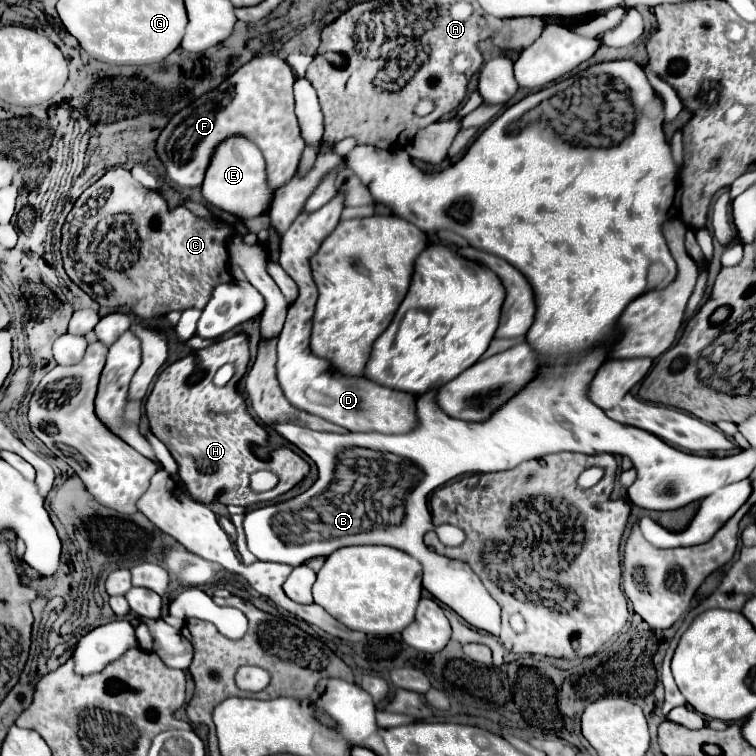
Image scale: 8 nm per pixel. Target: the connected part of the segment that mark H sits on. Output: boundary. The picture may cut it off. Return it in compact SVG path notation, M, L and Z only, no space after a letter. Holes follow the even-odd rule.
M234 334L168 364L160 372L146 400L150 430L168 446L174 460L178 462L178 478L182 480L188 494L202 504L210 504L218 494L220 502L226 506L234 504L248 508L258 502L270 502L294 488L310 472L308 462L294 450L286 446L278 446L274 450L268 448L268 432L250 416L244 398L236 390L236 384L246 374L246 370L246 334ZM228 362L234 364L236 372L226 386L216 388L212 384L212 376L222 364ZM256 470L274 472L280 476L280 484L270 492L252 492L248 476Z

